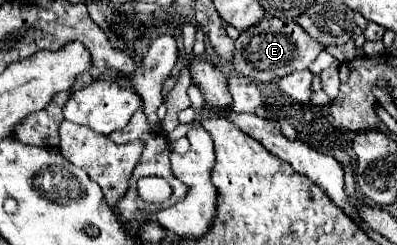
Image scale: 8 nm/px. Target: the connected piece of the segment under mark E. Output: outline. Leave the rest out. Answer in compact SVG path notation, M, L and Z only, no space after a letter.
M263 19L259 25L243 31L235 41L233 67L239 75L251 77L253 81L275 81L291 71L309 69L311 63L325 47L309 37L293 19Z

